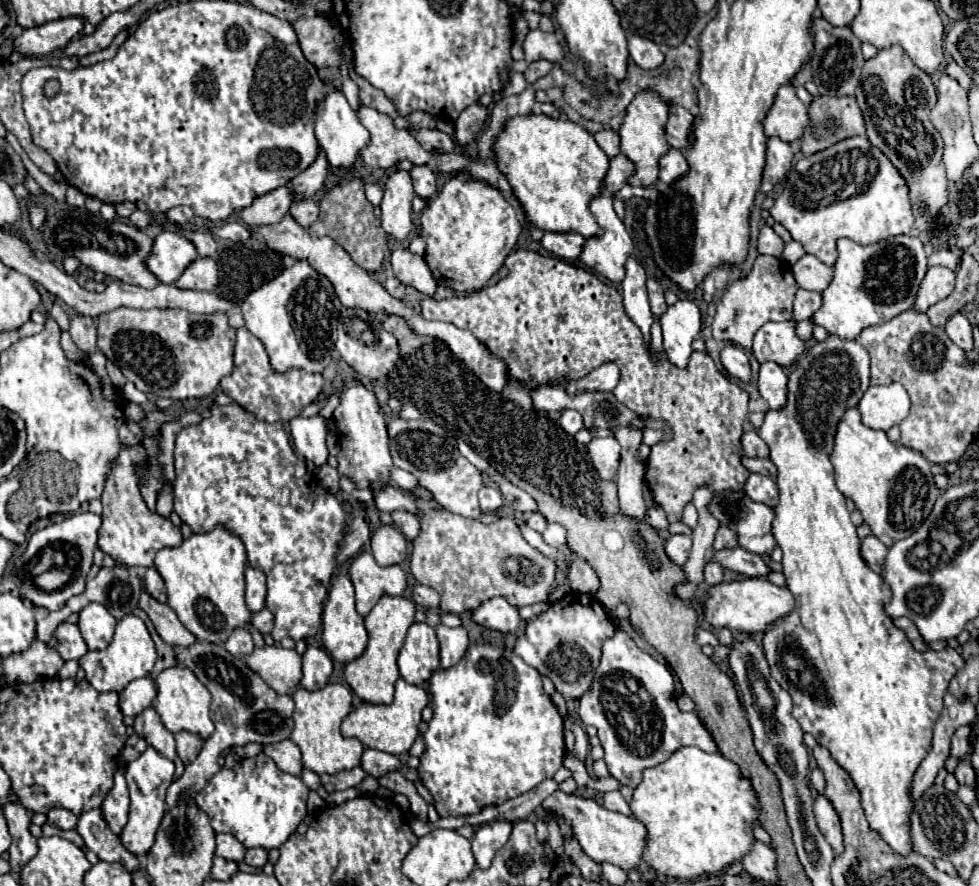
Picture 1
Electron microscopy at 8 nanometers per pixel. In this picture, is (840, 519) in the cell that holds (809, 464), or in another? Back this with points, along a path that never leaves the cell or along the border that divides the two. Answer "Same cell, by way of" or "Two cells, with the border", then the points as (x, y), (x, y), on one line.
Same cell, by way of (841, 516)

